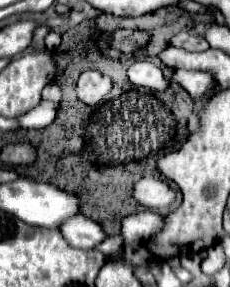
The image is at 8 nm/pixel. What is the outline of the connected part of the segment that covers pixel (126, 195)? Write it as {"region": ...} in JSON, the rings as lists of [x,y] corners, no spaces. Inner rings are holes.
{"region":[[[85,22],[63,34],[63,42],[55,52],[59,64],[57,82],[63,88],[59,116],[45,130],[21,130],[21,142],[29,142],[37,152],[37,160],[31,168],[27,168],[27,176],[79,194],[87,216],[89,210],[105,210],[105,220],[121,220],[139,212],[139,202],[133,198],[135,182],[149,174],[157,176],[157,160],[175,152],[175,146],[163,138],[163,106],[167,106],[167,102],[183,102],[183,106],[193,106],[193,102],[177,82],[171,82],[165,92],[149,92],[133,86],[127,78],[125,64],[107,58],[105,54],[101,56],[99,50],[89,58],[81,58],[79,52],[89,34],[91,28],[85,26]],[[87,60],[109,60],[109,76],[117,86],[115,94],[99,106],[87,106],[79,102],[75,94],[79,74],[89,68]]]}

